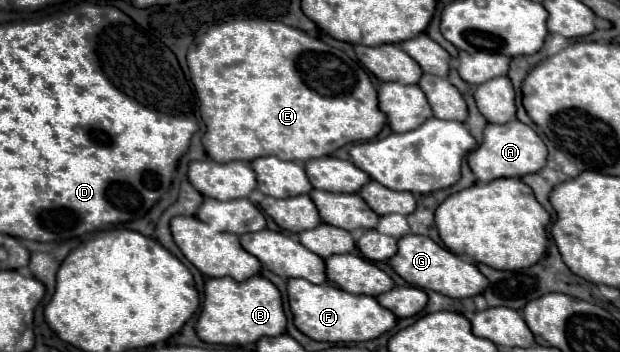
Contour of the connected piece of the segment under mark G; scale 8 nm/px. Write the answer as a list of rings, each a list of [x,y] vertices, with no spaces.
[[[418,234],[402,236],[398,240],[398,252],[388,262],[394,268],[394,272],[412,286],[422,290],[434,290],[450,298],[470,298],[482,294],[484,288],[488,286],[486,276],[476,268],[474,262],[464,260],[462,256],[438,246],[428,236],[418,236]]]

